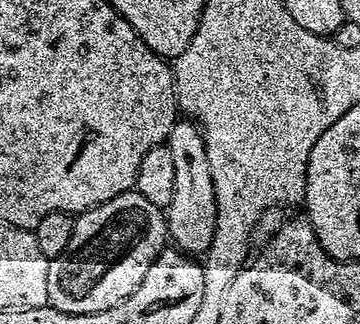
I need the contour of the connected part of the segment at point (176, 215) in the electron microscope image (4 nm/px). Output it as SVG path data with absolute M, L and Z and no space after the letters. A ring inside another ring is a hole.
M187 118L176 119L165 141L169 154L173 154L176 170L173 181L173 202L165 210L167 234L174 247L188 254L203 254L213 242L213 230L217 220L217 202L213 194L213 178L209 170L209 158L205 154L205 142L198 124Z

